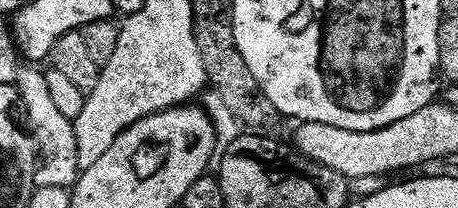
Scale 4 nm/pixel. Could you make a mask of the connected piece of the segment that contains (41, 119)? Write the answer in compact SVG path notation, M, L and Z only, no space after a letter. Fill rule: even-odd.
M23 67L18 70L17 88L22 108L27 108L26 128L32 137L35 138L37 153L41 160L35 170L35 184L40 189L65 189L70 190L78 181L80 175L79 160L77 159L77 135L75 126L65 115L61 115L61 110L53 104L53 95L49 95L49 83L47 82L46 72L40 71L35 67Z

